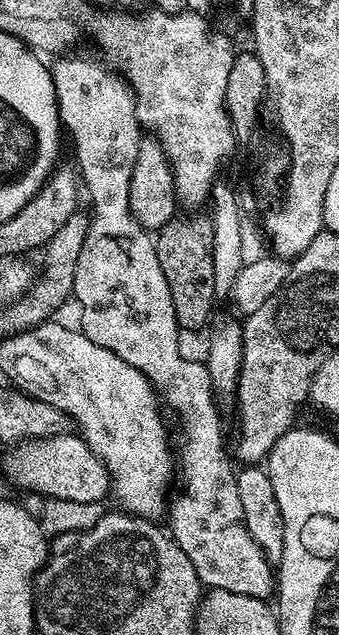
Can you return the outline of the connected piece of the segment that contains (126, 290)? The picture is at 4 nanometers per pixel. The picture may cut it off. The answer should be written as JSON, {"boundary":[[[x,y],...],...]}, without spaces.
{"boundary":[[[72,55],[61,56],[57,60],[61,61],[51,66],[54,91],[60,108],[61,126],[67,136],[68,133],[72,136],[72,143],[76,147],[75,164],[86,186],[87,200],[88,197],[92,200],[86,243],[82,243],[78,267],[74,267],[72,297],[80,308],[78,328],[86,335],[86,339],[94,339],[94,343],[114,351],[120,359],[126,359],[134,368],[143,371],[159,400],[167,408],[169,405],[180,420],[184,438],[180,445],[178,441],[178,453],[184,456],[184,486],[176,498],[171,498],[166,509],[166,522],[170,536],[178,543],[178,547],[182,547],[182,551],[186,551],[186,559],[194,563],[194,571],[201,586],[209,590],[225,589],[237,595],[268,599],[271,593],[273,596],[278,585],[273,562],[266,559],[262,547],[258,547],[239,516],[233,515],[228,521],[228,516],[234,513],[234,503],[238,502],[238,483],[230,473],[228,477],[230,453],[224,450],[224,429],[220,426],[220,409],[216,406],[218,397],[212,387],[210,371],[203,360],[191,361],[180,354],[182,330],[174,315],[170,283],[166,283],[166,275],[162,275],[162,263],[158,263],[156,242],[153,234],[144,229],[142,223],[138,223],[130,209],[130,175],[134,159],[138,159],[142,136],[142,126],[136,114],[136,96],[123,76],[99,56],[68,56]]]}

